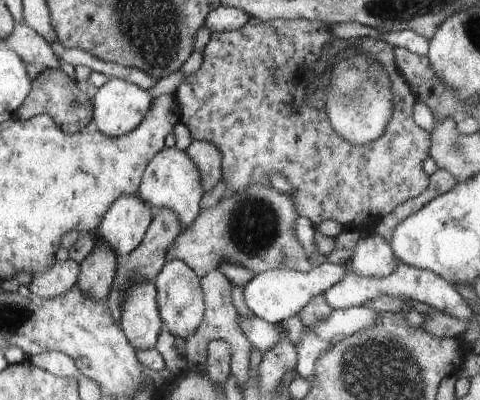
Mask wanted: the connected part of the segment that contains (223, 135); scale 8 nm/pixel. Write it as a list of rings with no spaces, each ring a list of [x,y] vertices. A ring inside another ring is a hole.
[[[249,18],[248,22],[242,28],[235,31],[226,32],[213,32],[210,35],[209,41],[203,50],[203,63],[198,72],[195,72],[192,76],[187,76],[182,81],[182,84],[174,92],[174,98],[179,106],[180,122],[183,122],[190,130],[191,137],[194,141],[206,141],[214,144],[218,147],[222,157],[221,171],[222,180],[225,182],[225,194],[224,198],[228,198],[234,193],[245,193],[246,189],[252,185],[260,185],[263,187],[272,187],[271,178],[274,173],[280,173],[287,178],[290,183],[291,189],[288,195],[295,206],[298,216],[306,216],[315,227],[318,227],[327,221],[336,221],[340,226],[343,226],[346,230],[358,231],[359,234],[372,234],[375,230],[375,226],[387,215],[390,214],[398,205],[401,205],[404,201],[413,199],[419,194],[422,194],[424,190],[428,188],[429,180],[428,175],[424,173],[422,169],[423,160],[429,156],[429,148],[431,143],[431,134],[424,129],[421,129],[414,123],[412,118],[412,109],[416,103],[416,98],[412,94],[410,88],[406,84],[404,77],[399,74],[399,70],[395,65],[395,58],[393,49],[386,41],[382,39],[371,39],[370,37],[359,39],[355,38],[355,43],[345,50],[339,52],[336,56],[328,58],[325,68],[324,76],[316,76],[314,74],[314,68],[318,64],[318,60],[322,58],[324,50],[330,46],[334,37],[330,33],[331,25],[325,22],[314,22],[306,19],[286,20],[286,19],[272,19],[269,21],[261,21],[257,18]],[[362,55],[363,57],[369,57],[375,63],[383,66],[383,69],[387,72],[387,76],[390,79],[391,86],[391,104],[393,109],[391,110],[390,120],[386,123],[386,128],[383,130],[380,138],[375,138],[372,142],[364,143],[362,146],[356,146],[349,143],[345,138],[342,138],[330,124],[329,118],[326,114],[327,93],[330,88],[331,74],[330,72],[335,67],[335,62],[338,60],[347,59],[348,57],[356,57]]]

